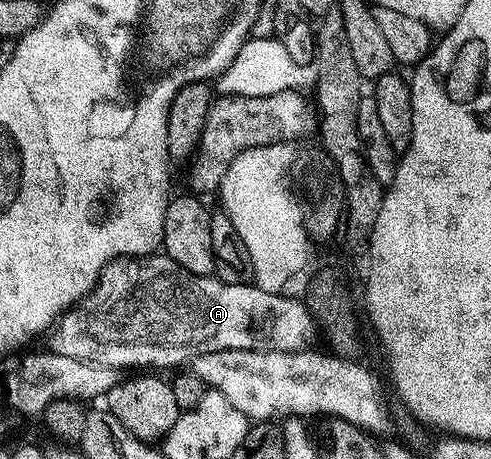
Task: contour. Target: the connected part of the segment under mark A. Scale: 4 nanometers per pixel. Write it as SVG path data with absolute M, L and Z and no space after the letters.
M150 254L147 256L121 256L117 260L112 260L108 266L103 269L101 276L97 280L90 292L82 296L76 303L69 305L59 317L59 326L61 324L61 347L59 352L67 358L75 358L79 362L88 364L98 364L108 368L124 370L124 368L133 368L129 370L161 370L157 368L173 368L185 366L190 362L196 361L202 356L211 354L217 350L259 350L260 352L303 352L310 347L313 340L313 328L315 332L315 321L312 312L304 303L301 304L291 297L285 296L281 292L268 292L252 284L225 284L218 280L216 275L196 276L183 266L179 266L170 256L164 254Z

